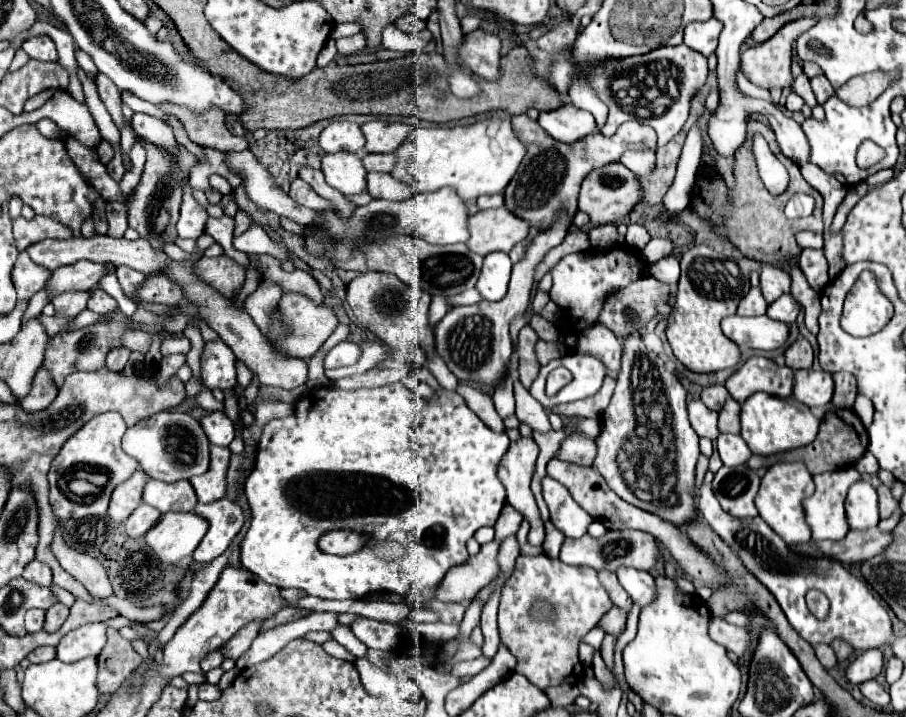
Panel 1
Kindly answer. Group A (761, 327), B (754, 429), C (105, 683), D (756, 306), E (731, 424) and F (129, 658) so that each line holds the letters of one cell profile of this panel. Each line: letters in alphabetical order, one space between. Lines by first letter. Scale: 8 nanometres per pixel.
A
B
C F
D
E

